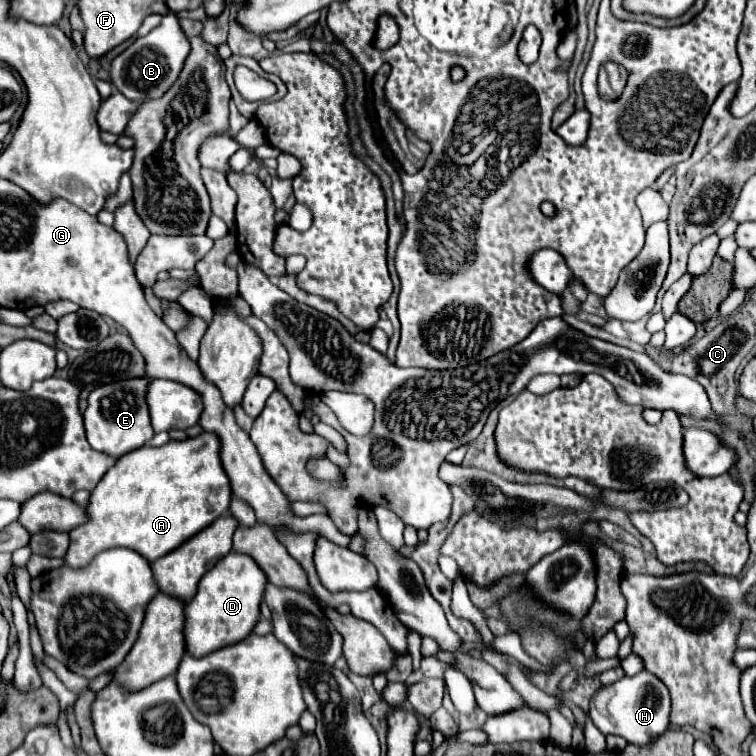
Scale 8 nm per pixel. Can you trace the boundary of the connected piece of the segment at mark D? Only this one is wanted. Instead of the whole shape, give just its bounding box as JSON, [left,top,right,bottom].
[185,552,267,656]

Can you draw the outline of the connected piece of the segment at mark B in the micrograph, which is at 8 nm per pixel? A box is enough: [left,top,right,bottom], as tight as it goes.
[109,14,191,100]

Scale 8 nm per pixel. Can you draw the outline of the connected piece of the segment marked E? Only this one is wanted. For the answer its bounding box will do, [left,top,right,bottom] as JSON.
[85,380,153,458]

